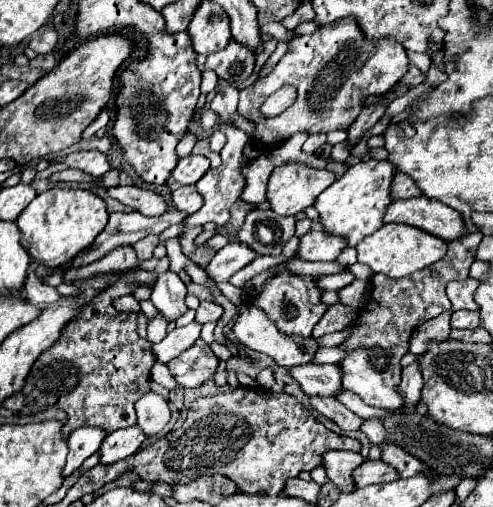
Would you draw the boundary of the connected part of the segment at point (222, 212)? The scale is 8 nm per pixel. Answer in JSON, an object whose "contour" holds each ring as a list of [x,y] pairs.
{"contour":[[[228,123],[228,127],[218,127],[218,129],[220,129],[220,131],[226,135],[226,139],[228,139],[228,143],[224,145],[224,149],[220,151],[220,155],[222,155],[222,165],[220,165],[218,169],[206,171],[204,177],[196,183],[198,193],[204,197],[204,205],[200,207],[200,211],[188,215],[186,221],[180,223],[182,231],[180,231],[178,239],[182,239],[184,229],[196,227],[196,225],[202,225],[202,223],[208,223],[208,221],[214,221],[218,227],[222,227],[222,225],[230,219],[230,213],[228,213],[230,205],[240,197],[240,193],[242,193],[242,189],[244,189],[244,183],[246,183],[246,181],[244,181],[244,177],[242,177],[242,173],[240,173],[240,165],[242,165],[242,161],[244,161],[244,159],[242,159],[242,151],[244,151],[246,143],[250,141],[250,137],[244,135],[244,131],[240,131],[238,127],[232,127],[232,123]]]}

